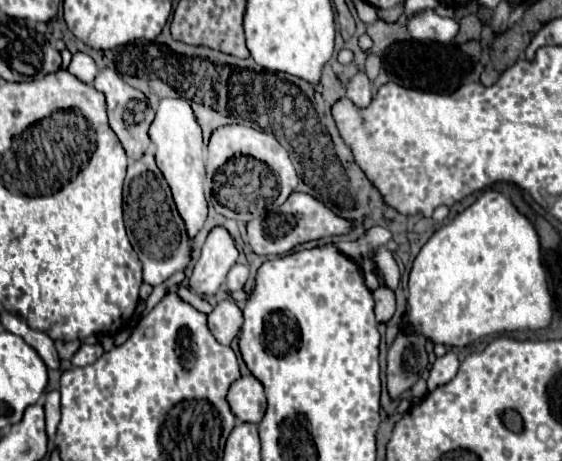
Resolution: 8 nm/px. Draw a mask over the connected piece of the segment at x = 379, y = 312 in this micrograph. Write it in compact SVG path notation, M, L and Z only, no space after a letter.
M381 285L373 291L373 297L375 297L375 317L377 317L377 321L379 323L389 321L395 313L395 293L387 285Z

